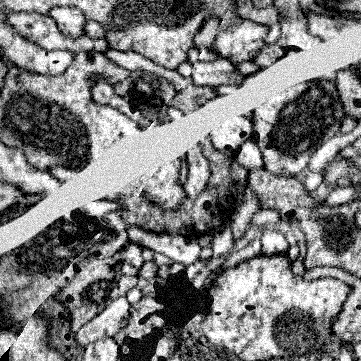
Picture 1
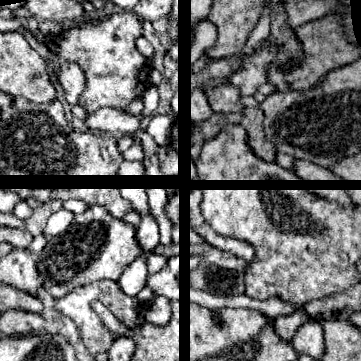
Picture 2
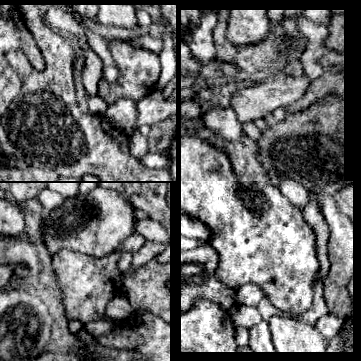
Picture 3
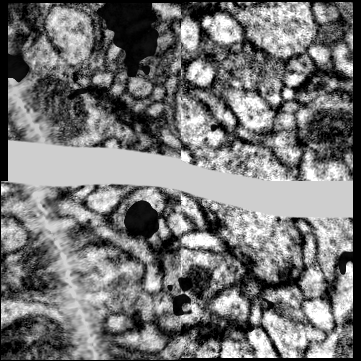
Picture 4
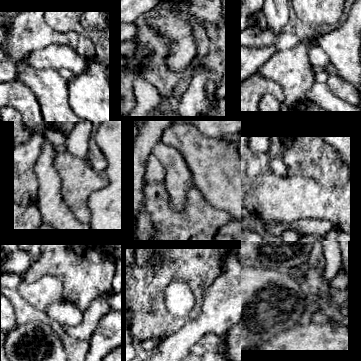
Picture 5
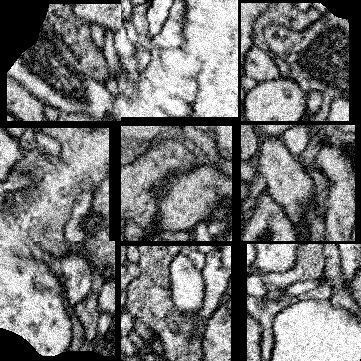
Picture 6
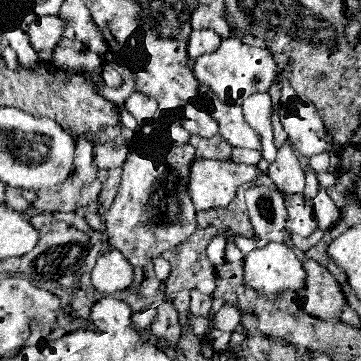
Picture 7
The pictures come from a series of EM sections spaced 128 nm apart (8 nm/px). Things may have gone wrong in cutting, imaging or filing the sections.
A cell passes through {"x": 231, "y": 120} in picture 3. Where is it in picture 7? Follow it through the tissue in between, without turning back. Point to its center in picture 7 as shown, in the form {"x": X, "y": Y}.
{"x": 271, "y": 221}

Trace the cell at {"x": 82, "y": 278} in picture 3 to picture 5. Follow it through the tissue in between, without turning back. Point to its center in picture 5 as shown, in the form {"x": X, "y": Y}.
{"x": 286, "y": 201}

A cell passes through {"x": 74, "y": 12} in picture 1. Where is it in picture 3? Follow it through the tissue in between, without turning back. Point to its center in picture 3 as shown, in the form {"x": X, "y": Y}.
{"x": 262, "y": 343}

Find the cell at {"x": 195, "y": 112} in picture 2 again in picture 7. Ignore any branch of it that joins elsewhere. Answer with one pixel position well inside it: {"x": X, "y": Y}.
{"x": 235, "y": 72}

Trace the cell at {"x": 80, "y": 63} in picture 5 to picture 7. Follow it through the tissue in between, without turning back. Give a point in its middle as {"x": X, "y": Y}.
{"x": 200, "y": 42}

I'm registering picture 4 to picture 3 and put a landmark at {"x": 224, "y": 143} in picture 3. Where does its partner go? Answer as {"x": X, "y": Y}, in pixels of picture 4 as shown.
{"x": 234, "y": 117}

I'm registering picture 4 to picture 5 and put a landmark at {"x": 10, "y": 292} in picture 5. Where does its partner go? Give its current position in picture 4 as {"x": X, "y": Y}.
{"x": 23, "y": 202}

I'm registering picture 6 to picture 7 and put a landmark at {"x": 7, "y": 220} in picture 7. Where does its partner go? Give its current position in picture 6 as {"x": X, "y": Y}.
{"x": 16, "y": 145}

